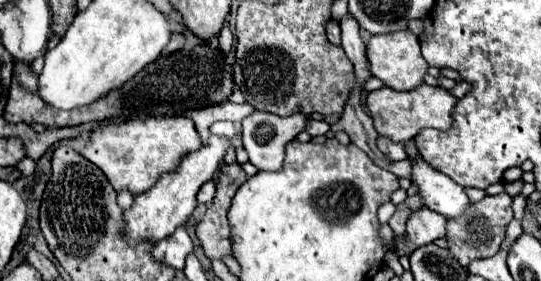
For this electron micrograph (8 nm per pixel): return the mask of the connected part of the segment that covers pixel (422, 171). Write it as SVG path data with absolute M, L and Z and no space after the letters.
M416 160L412 172L412 182L418 184L418 194L424 198L424 204L448 220L462 216L472 204L460 184L450 180L446 174L434 172L434 168L430 168L424 160Z

